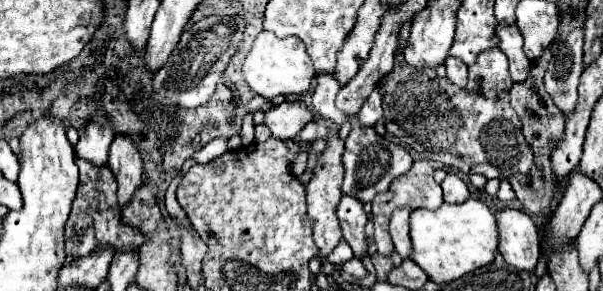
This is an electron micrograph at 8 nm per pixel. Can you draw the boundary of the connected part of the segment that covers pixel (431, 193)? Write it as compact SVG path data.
M415 161L413 167L397 177L389 191L387 193L381 193L373 199L373 223L375 223L375 245L377 245L377 253L389 257L395 249L393 249L393 241L389 237L389 219L391 219L391 213L399 207L411 207L411 209L419 209L419 207L425 207L425 209L437 209L439 205L443 203L443 195L441 195L441 187L435 183L433 179L433 167L429 161Z

